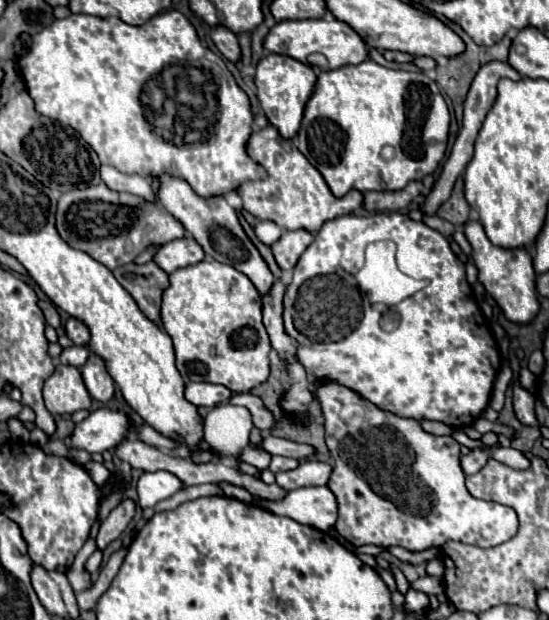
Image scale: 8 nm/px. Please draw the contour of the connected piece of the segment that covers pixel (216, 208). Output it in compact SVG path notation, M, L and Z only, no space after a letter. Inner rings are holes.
M161 176L161 186L157 188L159 202L193 234L193 238L203 246L205 254L211 256L217 262L235 266L239 272L251 278L255 288L265 296L271 292L275 284L275 276L269 270L267 262L261 258L255 244L249 240L245 230L239 224L237 212L227 204L225 198L197 198L193 190L189 190L187 182L181 182L179 178L165 178Z

